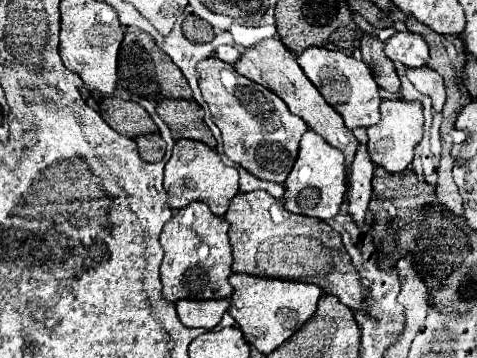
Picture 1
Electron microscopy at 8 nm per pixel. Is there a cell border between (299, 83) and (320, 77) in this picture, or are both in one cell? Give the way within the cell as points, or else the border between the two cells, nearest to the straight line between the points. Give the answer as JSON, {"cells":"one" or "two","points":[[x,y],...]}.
{"cells":"two","points":[[296,55],[297,64],[305,73],[305,76],[309,78],[311,84],[319,90],[327,104],[340,114],[344,125],[353,131]]}

